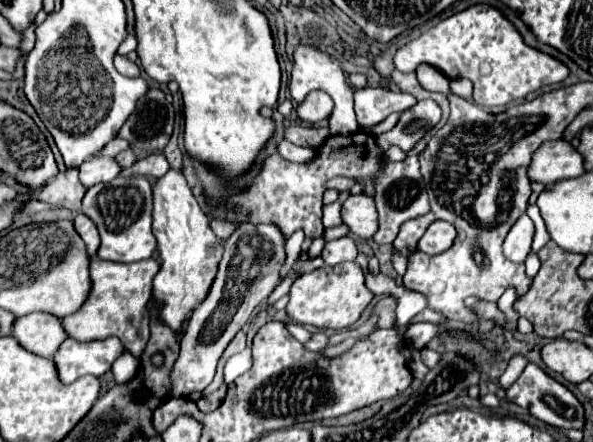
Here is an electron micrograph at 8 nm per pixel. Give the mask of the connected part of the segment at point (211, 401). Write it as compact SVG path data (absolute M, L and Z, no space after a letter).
M224 383L218 391L214 391L212 395L208 395L206 399L198 399L198 401L196 401L198 409L200 409L202 413L210 413L210 411L214 411L214 409L224 401L224 397L226 397L226 389L228 389L228 385Z

